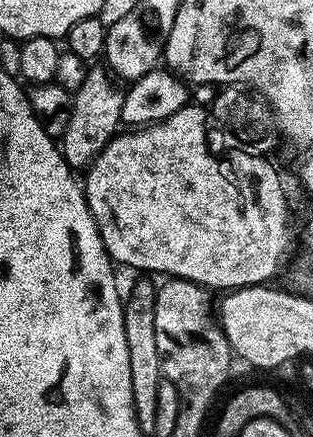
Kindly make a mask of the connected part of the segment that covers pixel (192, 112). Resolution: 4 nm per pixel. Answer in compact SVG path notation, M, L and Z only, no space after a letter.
M194 101L188 102L186 106L181 109L177 109L172 116L168 117L165 120L161 120L159 122L152 123L151 126L144 126L142 129L127 129L122 133L116 133L116 135L111 138L109 141L109 145L105 145L105 149L101 149L101 153L96 157L86 168L85 174L87 176L82 176L81 182L83 184L83 195L87 199L87 204L89 205L89 213L93 217L93 221L97 225L97 229L101 233L101 241L105 245L105 249L110 253L112 260L116 264L122 265L124 263L127 267L136 267L139 270L139 273L151 273L147 271L156 271L157 274L163 275L159 277L170 277L172 279L188 279L189 281L193 281L194 283L200 283L202 287L208 289L214 289L216 292L219 290L219 293L230 293L241 287L258 287L260 285L267 285L272 282L271 279L275 274L278 273L279 270L283 267L283 262L287 259L287 254L291 251L291 215L287 212L287 195L283 192L283 183L279 180L279 175L275 172L275 167L270 163L267 159L262 159L262 154L252 153L250 150L247 151L239 151L236 155L231 155L228 159L218 159L217 156L211 152L211 147L207 144L207 115L209 119L209 111L207 111L203 107L198 107Z

